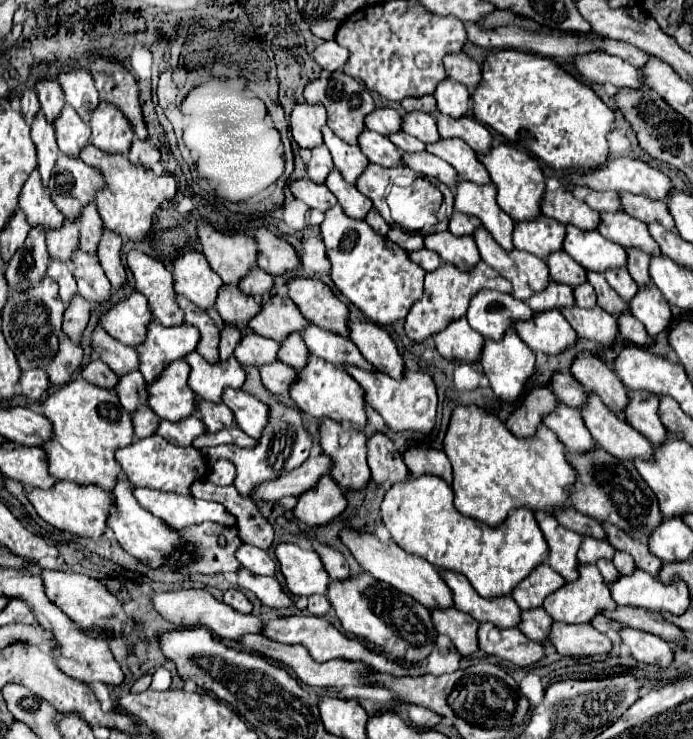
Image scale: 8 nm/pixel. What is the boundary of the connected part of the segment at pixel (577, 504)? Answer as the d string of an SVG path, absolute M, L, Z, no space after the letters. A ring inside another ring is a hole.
M601 447L587 451L585 455L569 455L569 461L577 469L577 483L575 489L571 489L573 507L601 523L611 523L623 529L635 541L645 543L651 537L651 531L655 531L655 527L663 521L663 515L659 511L655 493L641 479L635 465L631 461L615 459Z

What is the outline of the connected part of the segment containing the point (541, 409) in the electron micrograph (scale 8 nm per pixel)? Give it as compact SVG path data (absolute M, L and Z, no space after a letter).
M531 387L527 395L523 397L521 407L509 417L507 425L515 437L531 439L535 437L539 425L543 423L543 417L555 411L557 399L547 387Z

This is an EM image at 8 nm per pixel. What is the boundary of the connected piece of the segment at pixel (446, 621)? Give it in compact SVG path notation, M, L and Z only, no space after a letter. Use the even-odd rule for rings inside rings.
M447 609L447 611L431 611L431 617L435 629L439 633L449 635L453 645L463 657L479 651L479 639L477 639L479 623L471 619L471 615L457 609Z

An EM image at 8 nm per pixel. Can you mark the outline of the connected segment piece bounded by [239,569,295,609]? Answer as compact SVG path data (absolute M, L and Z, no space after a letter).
M239 569L239 587L257 595L257 599L271 609L285 609L295 605L291 595L275 577L259 577L247 569Z

